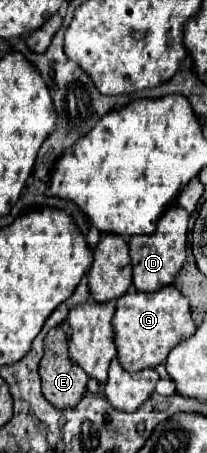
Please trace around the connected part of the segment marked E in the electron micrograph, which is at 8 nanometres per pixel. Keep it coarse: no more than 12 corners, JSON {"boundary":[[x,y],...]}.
{"boundary":[[49,330],[39,364],[43,396],[59,408],[83,398],[89,376]]}

